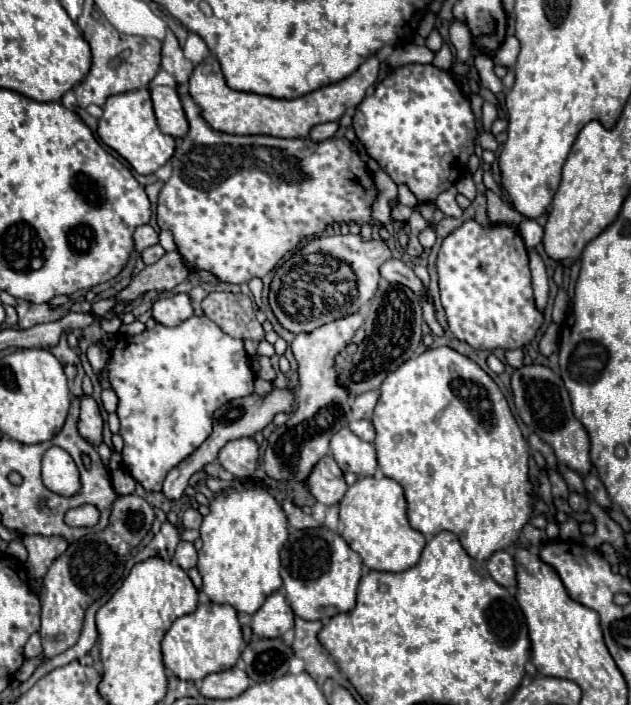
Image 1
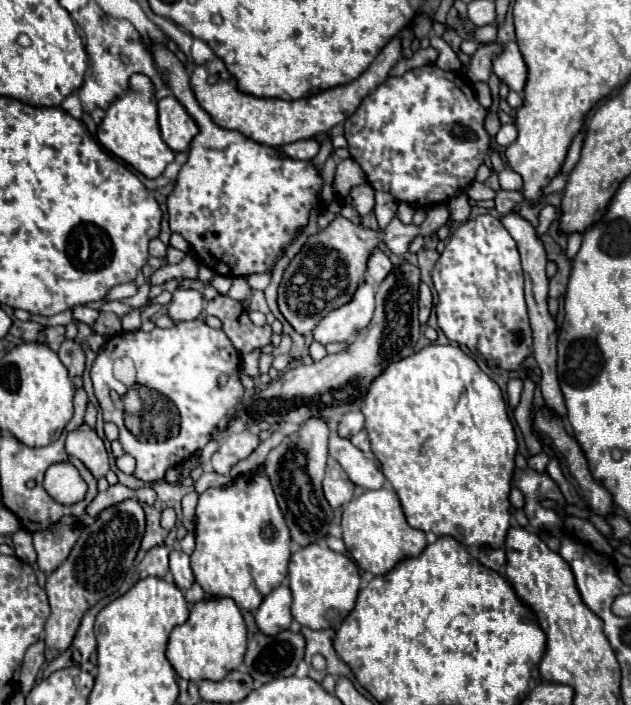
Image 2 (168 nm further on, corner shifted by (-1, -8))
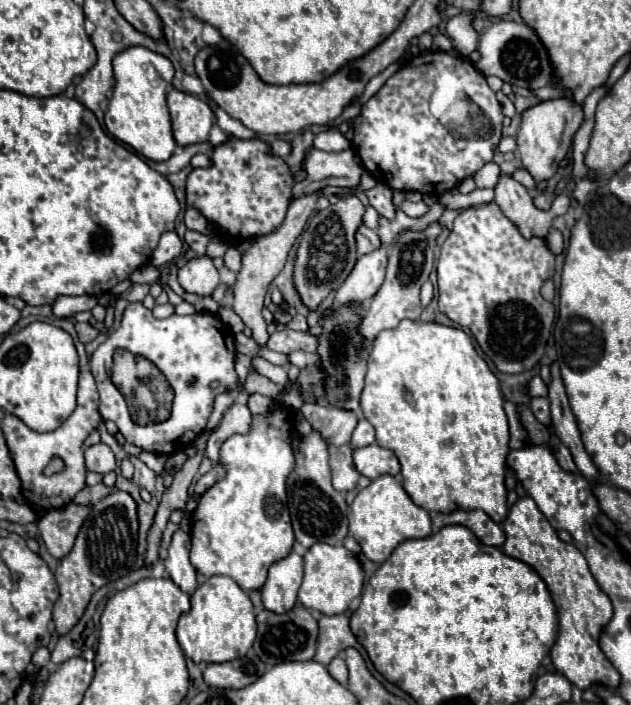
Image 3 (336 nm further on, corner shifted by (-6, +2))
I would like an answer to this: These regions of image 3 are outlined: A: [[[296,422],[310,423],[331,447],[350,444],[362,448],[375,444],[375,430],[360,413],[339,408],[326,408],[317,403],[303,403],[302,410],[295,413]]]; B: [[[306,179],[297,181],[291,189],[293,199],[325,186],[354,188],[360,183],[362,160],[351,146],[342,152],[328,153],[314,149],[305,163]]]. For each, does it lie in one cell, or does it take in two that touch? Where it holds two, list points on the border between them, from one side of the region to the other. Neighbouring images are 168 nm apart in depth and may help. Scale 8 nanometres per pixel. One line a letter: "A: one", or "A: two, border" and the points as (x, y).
A: two, border (360, 414), (357, 424), (351, 433), (350, 443)
B: one

